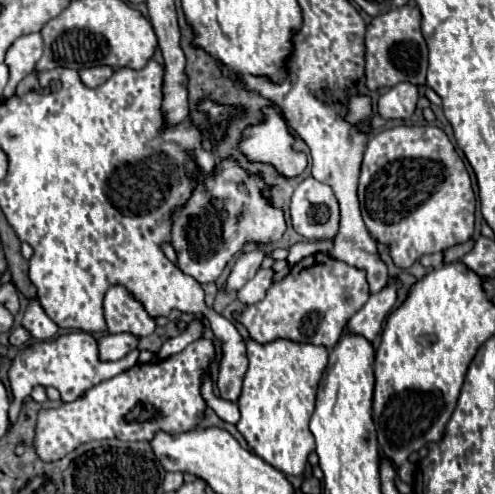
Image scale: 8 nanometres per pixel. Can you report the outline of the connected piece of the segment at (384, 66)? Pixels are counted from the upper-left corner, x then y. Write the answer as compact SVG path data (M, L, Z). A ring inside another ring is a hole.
M403 5L373 17L365 35L365 85L369 91L395 87L397 83L413 83L425 87L427 45L421 35L421 13L417 7Z

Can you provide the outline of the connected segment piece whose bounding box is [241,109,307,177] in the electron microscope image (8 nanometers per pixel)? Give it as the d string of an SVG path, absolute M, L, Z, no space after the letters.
M265 109L267 113L267 121L263 125L251 127L243 133L243 141L241 141L241 149L247 153L247 157L251 161L267 161L271 163L279 173L287 175L287 177L295 177L299 175L305 167L307 167L307 157L299 151L293 151L293 137L287 133L287 121L283 119L279 109Z

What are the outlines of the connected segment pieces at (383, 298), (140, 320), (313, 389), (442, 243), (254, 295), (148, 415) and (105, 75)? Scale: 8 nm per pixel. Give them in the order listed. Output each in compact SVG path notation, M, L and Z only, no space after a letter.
M389 283L383 291L371 295L369 301L349 319L347 333L361 335L367 341L373 341L397 301L397 287L399 283Z
M115 285L107 291L103 309L109 333L131 333L137 337L145 337L155 331L153 317L149 317L143 305L137 303L121 285Z
M249 339L245 345L249 369L237 401L241 411L237 429L263 461L287 475L301 475L307 465L307 455L315 449L309 419L329 353L321 345L293 343L289 339L275 339L273 343L253 343Z
M433 125L393 127L369 137L359 177L359 203L369 233L389 247L393 263L401 269L409 269L425 253L445 251L447 247L473 237L477 203L469 173L445 131Z
M261 269L257 271L257 275L253 279L249 279L249 283L245 283L245 287L241 287L237 291L237 299L245 305L251 305L251 303L259 303L263 297L265 297L265 291L269 289L271 285L271 275L273 271L271 269Z
M197 339L181 353L155 363L137 363L129 371L115 375L91 389L79 399L63 403L59 409L39 411L37 421L37 455L43 461L55 461L73 451L77 445L93 439L123 439L123 441L151 441L157 431L179 435L199 427L207 403L201 395L203 373L215 359L215 343L211 339Z
M97 65L97 67L89 67L89 69L81 69L79 73L81 73L81 81L87 87L97 87L97 85L105 83L113 75L113 67Z

